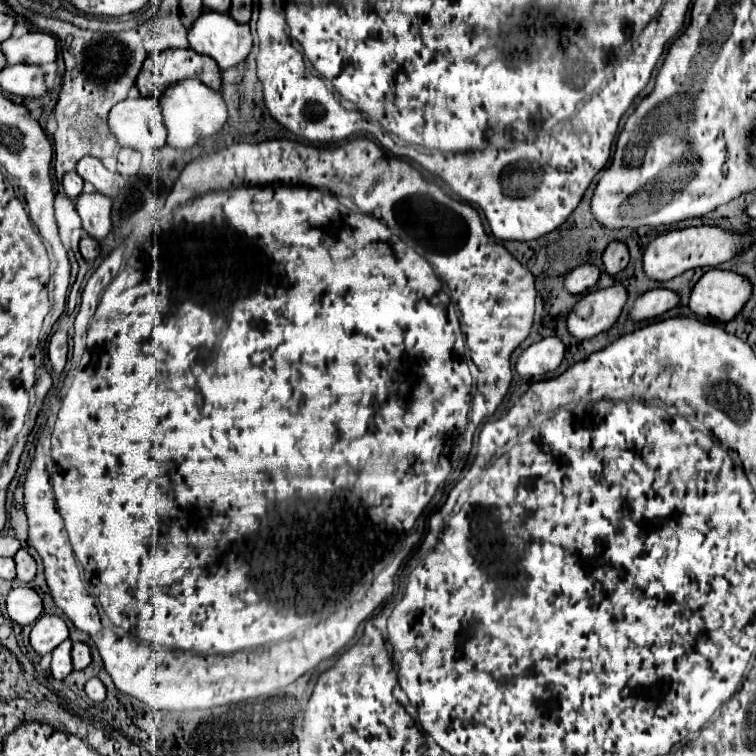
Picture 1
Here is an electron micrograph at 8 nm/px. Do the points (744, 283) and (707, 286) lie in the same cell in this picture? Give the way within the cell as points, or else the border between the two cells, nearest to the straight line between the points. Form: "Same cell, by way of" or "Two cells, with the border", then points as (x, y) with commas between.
Same cell, by way of (725, 283)

